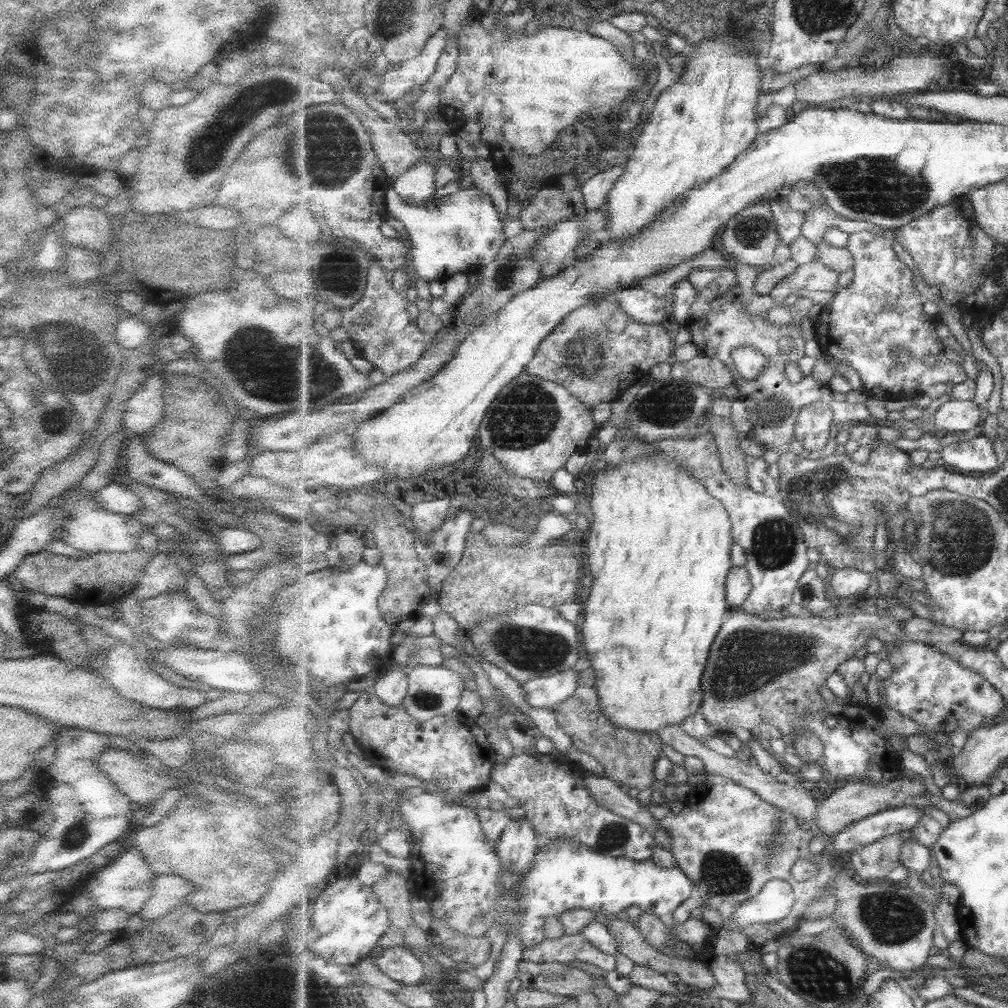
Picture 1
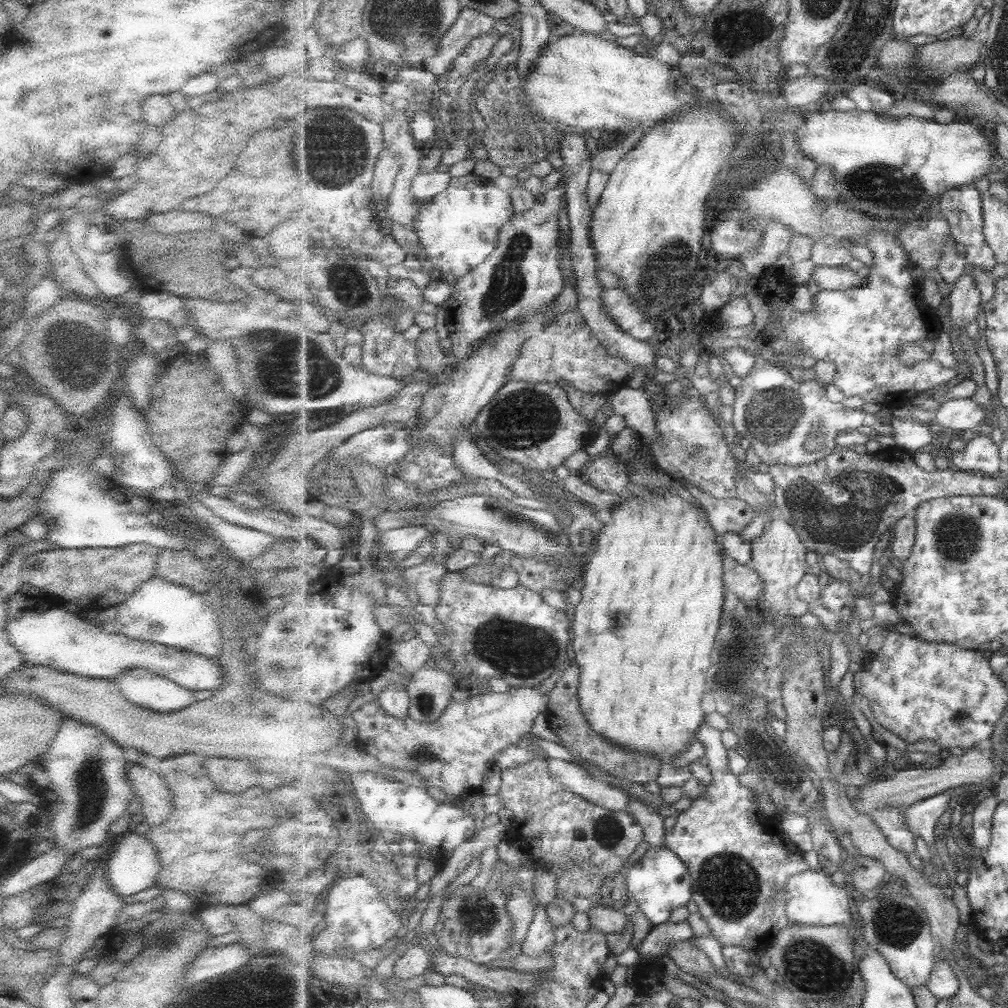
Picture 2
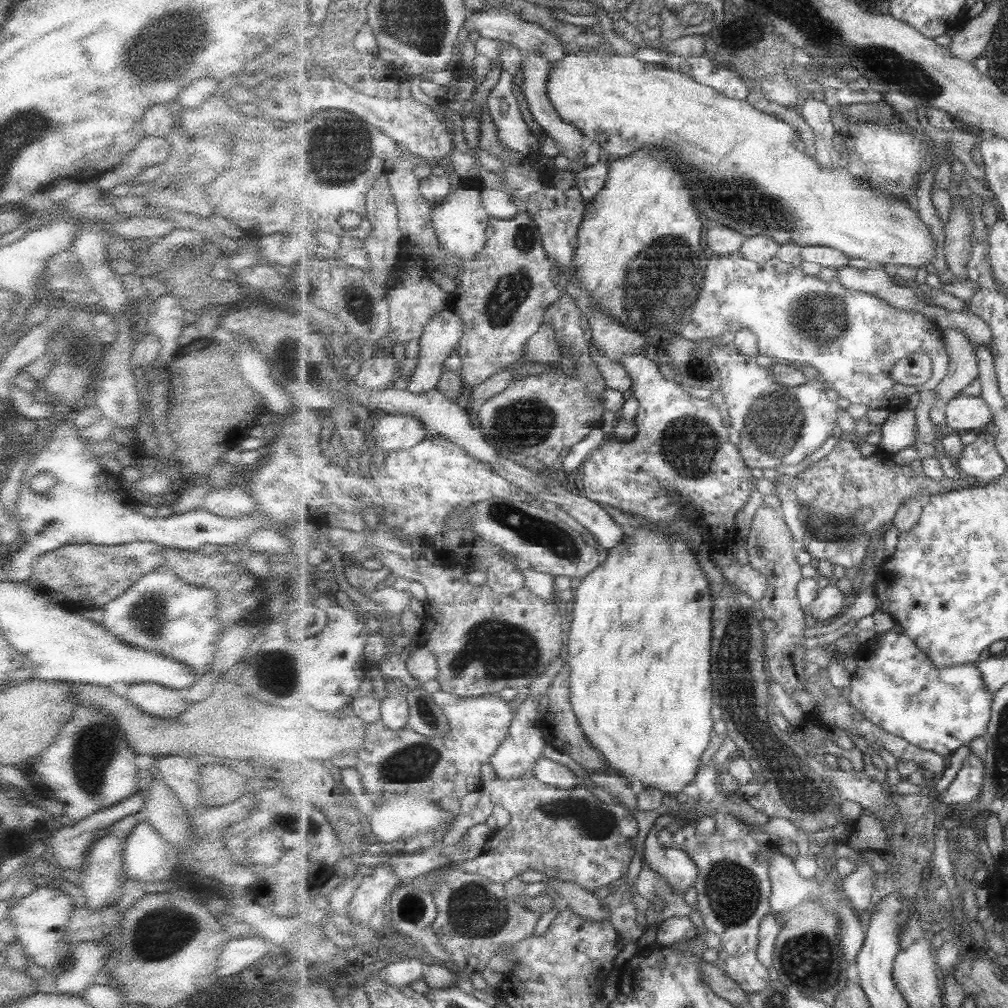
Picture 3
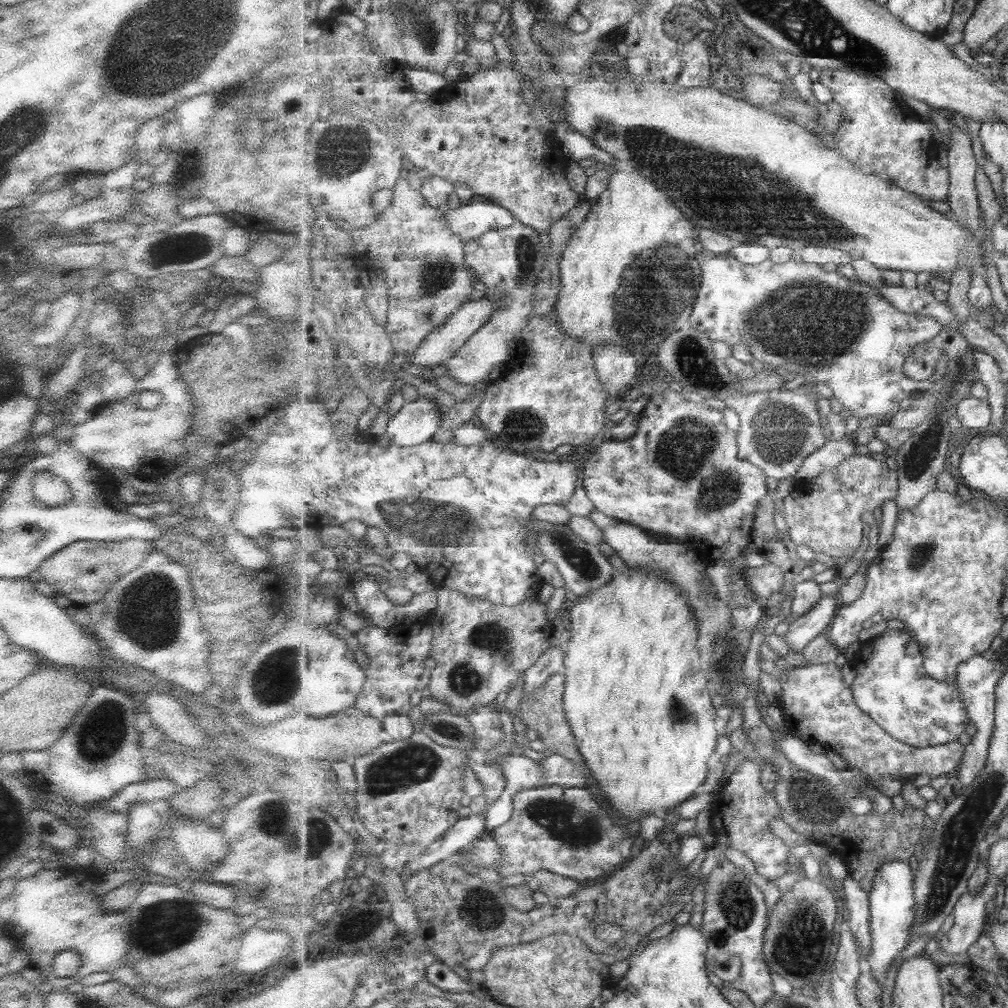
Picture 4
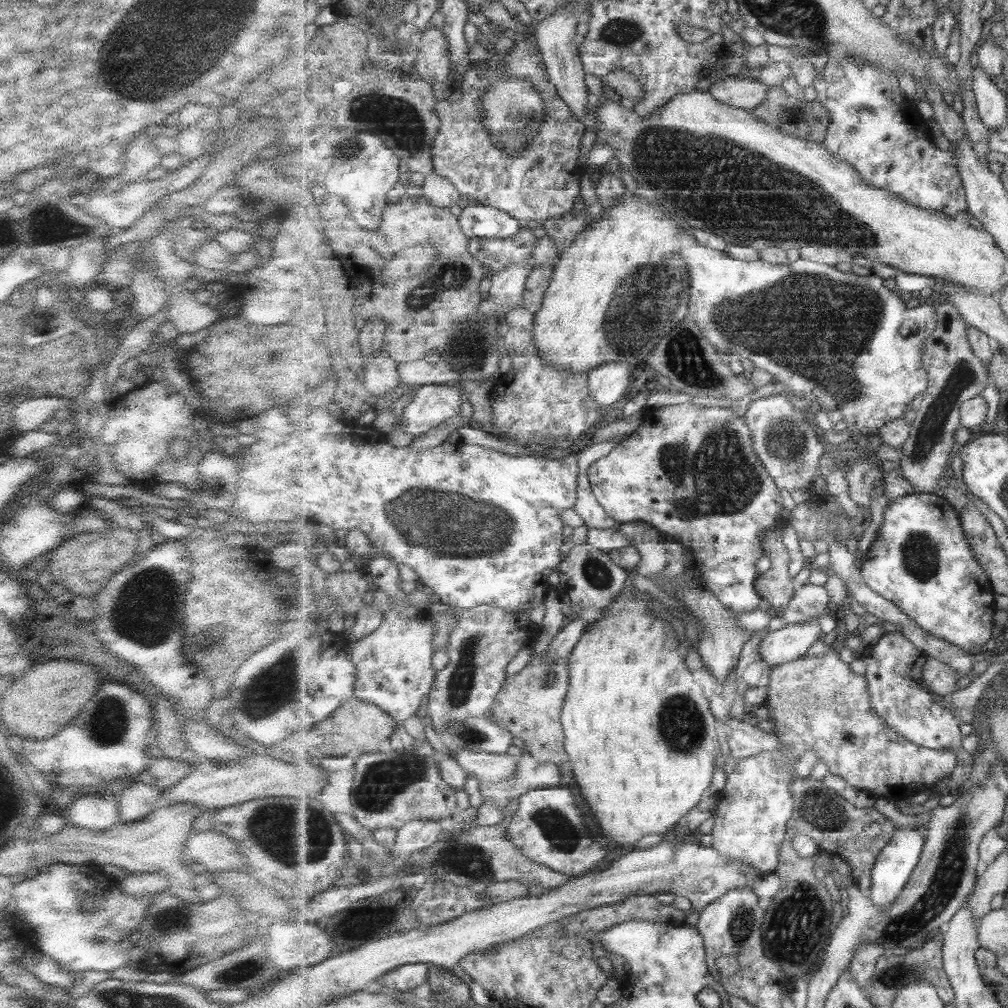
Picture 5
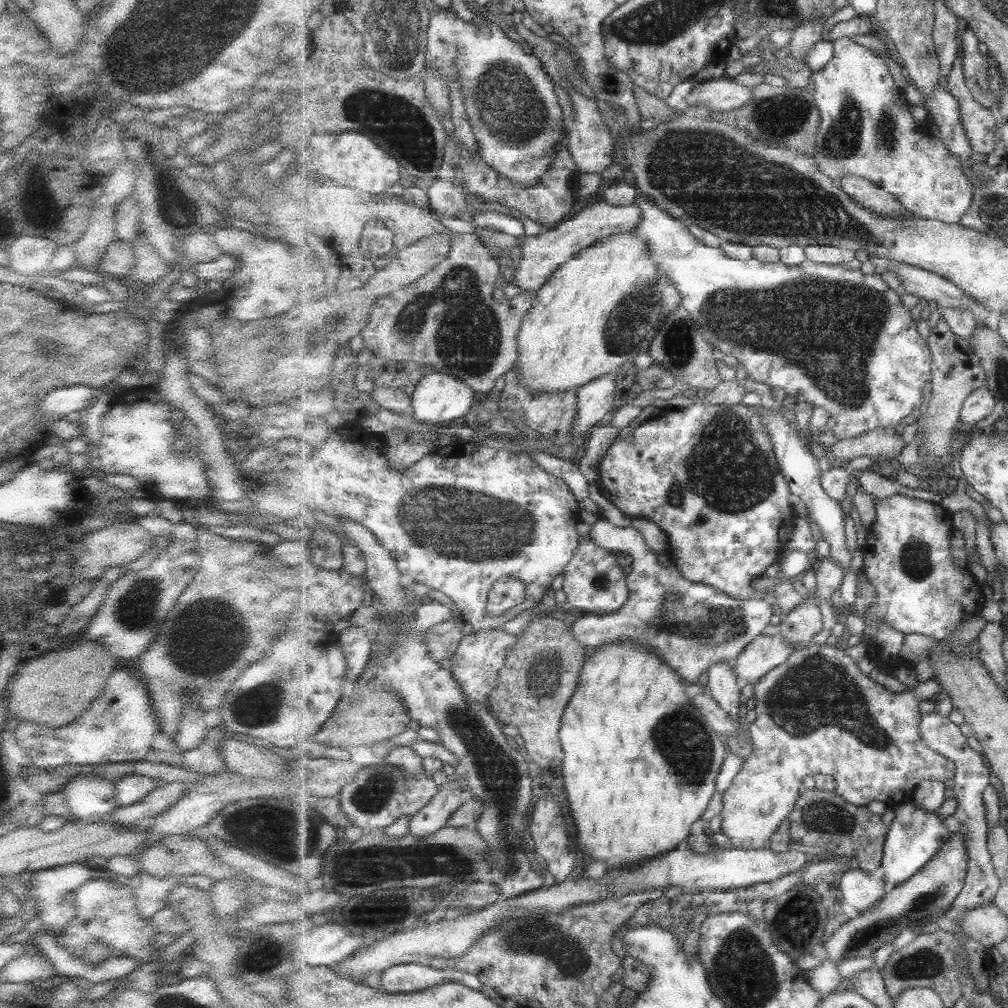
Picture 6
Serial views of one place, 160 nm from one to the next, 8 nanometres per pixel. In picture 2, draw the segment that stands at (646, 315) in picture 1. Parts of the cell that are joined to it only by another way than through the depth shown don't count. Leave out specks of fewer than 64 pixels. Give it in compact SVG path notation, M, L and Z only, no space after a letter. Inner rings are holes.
M620 288L605 289L602 292L602 304L606 305L606 312L613 317L615 324L622 328L629 336L637 340L648 342L655 334L656 323L645 316L644 312Z

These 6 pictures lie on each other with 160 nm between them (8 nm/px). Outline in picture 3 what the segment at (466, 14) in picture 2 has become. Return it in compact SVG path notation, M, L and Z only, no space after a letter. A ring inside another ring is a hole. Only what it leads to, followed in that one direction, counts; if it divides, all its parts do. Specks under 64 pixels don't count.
M487 8L477 12L469 12L468 19L465 22L465 28L463 29L464 35L472 30L477 30L483 38L489 38L493 40L499 40L502 42L509 42L515 46L523 56L529 52L543 53L543 57L547 57L547 61L550 64L555 64L557 61L561 61L568 56L568 52L560 41L560 38L550 30L542 27L540 24L526 21L517 15L512 13L506 8Z

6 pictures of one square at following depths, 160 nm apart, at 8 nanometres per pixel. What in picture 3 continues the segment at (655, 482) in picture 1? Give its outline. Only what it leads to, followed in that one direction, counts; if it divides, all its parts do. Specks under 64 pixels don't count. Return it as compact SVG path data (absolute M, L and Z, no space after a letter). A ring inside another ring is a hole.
M663 526L638 527L629 530L625 536L625 544L609 550L607 558L588 574L573 593L574 606L572 621L568 631L565 661L570 668L571 702L575 714L582 725L583 732L589 737L595 748L606 757L612 774L617 774L627 780L640 780L644 788L657 788L662 796L681 798L681 792L697 778L701 768L701 756L709 748L715 732L714 716L712 715L714 686L712 681L712 640L714 632L714 595L710 589L710 579L705 568L697 562L697 555L683 542L682 538L671 538Z

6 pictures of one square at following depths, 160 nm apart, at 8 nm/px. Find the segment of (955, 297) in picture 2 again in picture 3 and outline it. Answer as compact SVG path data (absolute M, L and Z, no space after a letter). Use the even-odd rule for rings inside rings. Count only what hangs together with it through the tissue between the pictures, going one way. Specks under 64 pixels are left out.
M956 328L944 329L943 336L950 356L950 368L937 388L939 400L936 407L942 408L959 397L961 390L965 390L965 386L969 386L980 373L976 349L966 332Z

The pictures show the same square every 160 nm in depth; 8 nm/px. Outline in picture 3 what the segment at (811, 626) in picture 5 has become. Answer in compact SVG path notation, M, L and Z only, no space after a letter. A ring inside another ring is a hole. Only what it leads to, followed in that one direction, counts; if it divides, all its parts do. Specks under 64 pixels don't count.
M831 582L829 586L820 589L819 596L811 604L811 623L819 624L823 620L839 616L848 602L847 594Z

